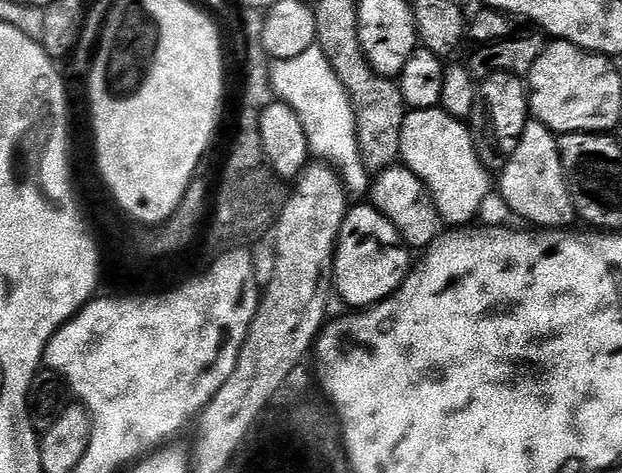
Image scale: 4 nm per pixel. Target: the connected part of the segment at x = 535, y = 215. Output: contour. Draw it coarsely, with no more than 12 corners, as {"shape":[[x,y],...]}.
{"shape":[[527,121],[500,171],[502,198],[538,228],[576,211],[558,138]]}

